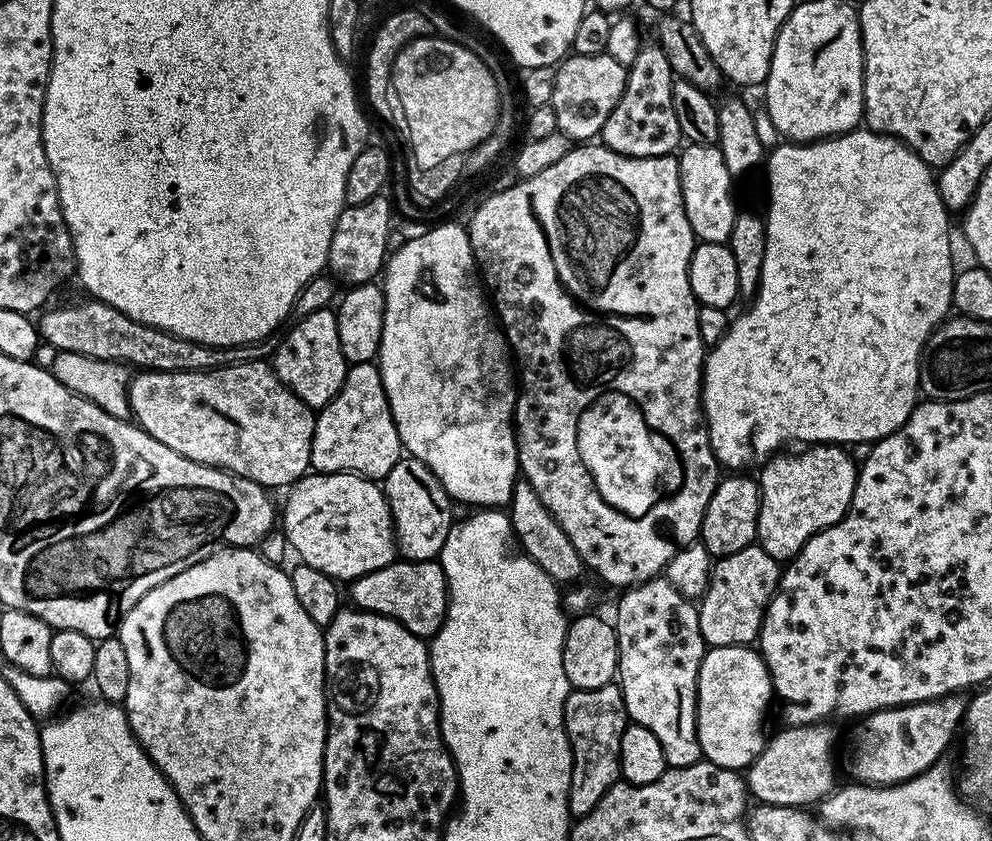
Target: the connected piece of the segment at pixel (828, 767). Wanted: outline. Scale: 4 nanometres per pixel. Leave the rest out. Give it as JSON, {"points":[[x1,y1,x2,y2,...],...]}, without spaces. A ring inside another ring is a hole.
{"points":[[831,723,794,724,781,727,776,737,769,739,764,749,754,758,754,762,746,769,748,791,757,796,760,804,773,804,783,808,804,808,819,805,820,801,837,787,836,768,832,765,832,728]]}

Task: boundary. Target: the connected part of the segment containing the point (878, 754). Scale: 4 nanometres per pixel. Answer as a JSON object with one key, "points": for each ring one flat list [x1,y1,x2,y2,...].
{"points":[[953,694,937,700,904,704,901,708,883,708,863,721,856,732,856,745,848,756,848,772,853,781,887,786,912,780,941,759,948,743,961,727,968,700]]}

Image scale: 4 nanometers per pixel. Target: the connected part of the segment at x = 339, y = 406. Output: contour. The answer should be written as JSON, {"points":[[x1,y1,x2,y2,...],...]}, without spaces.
{"points":[[375,363,351,365,336,397,315,417,311,467,317,472,355,472,380,482,402,458,398,430]]}

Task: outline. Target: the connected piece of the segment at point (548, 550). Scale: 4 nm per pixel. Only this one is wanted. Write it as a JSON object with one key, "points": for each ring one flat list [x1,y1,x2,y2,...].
{"points":[[517,481,512,490,511,502,508,505,508,515,512,523,512,530,521,542,521,548,525,555,531,557,533,561,548,574,558,584,572,584,584,572,583,560,574,548,574,544,566,537,565,531,557,524,546,506,542,505,542,500,538,494,534,493,534,488,527,481]]}

